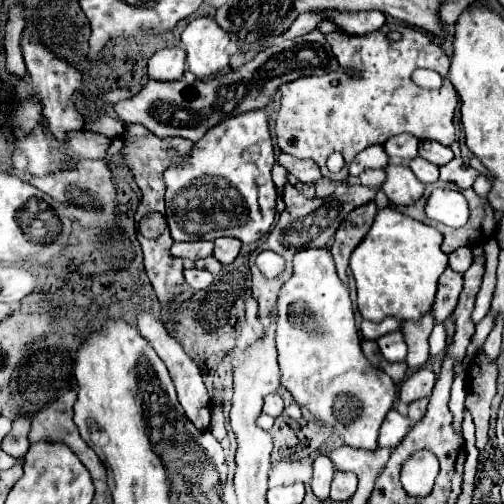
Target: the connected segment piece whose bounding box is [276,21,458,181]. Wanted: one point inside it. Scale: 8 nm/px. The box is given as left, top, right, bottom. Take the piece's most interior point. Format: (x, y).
(316, 117)

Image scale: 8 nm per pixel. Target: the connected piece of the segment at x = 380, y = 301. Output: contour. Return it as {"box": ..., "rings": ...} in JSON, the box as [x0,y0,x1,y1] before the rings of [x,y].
{"box":[350,207,448,323],"rings":[[[388,207],[380,209],[374,219],[372,229],[368,231],[368,235],[362,239],[362,243],[354,249],[350,257],[350,269],[356,279],[356,287],[358,287],[356,303],[358,303],[360,315],[376,323],[380,323],[380,319],[386,319],[386,317],[400,319],[402,323],[410,319],[420,321],[426,315],[426,311],[432,309],[436,287],[438,287],[438,277],[448,267],[448,255],[442,253],[440,243],[442,243],[442,235],[434,227],[414,221],[408,215],[402,215],[400,211],[394,211],[394,209],[388,209]]]}

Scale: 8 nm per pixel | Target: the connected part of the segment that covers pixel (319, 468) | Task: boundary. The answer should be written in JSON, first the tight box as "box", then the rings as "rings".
{"box":[312,455,334,499],"rings":[[[318,455],[314,459],[314,475],[312,475],[312,491],[318,499],[328,499],[330,497],[330,483],[334,477],[334,467],[332,461],[326,455]]]}

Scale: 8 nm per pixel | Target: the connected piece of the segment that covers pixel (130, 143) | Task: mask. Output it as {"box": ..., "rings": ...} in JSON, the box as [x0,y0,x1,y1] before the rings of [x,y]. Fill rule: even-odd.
{"box":[122,125,194,215],"rings":[[[128,125],[122,139],[124,139],[122,159],[130,167],[130,171],[134,173],[136,185],[142,191],[142,201],[138,205],[136,215],[146,215],[146,213],[152,213],[152,211],[164,213],[164,191],[166,191],[166,187],[164,187],[164,181],[162,181],[162,173],[170,163],[176,163],[176,160],[178,162],[187,161],[188,157],[190,157],[188,151],[192,149],[194,143],[188,142],[186,139],[180,139],[180,137],[176,137],[176,139],[160,139],[160,137],[152,135],[142,125]]]}

